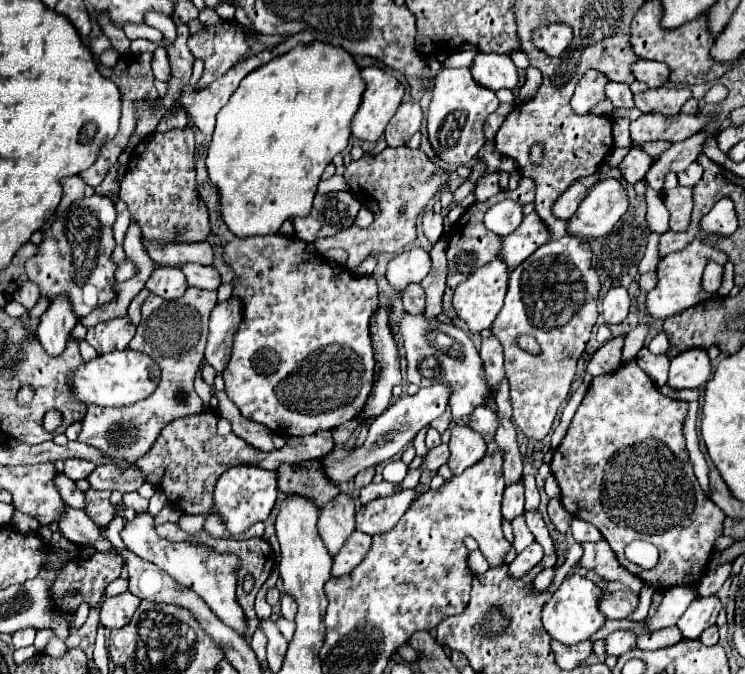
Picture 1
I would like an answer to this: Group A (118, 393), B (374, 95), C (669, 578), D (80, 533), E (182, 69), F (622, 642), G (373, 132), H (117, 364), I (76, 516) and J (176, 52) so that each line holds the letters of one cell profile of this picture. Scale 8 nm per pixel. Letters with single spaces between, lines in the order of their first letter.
A H
B G
C
D I
E J
F

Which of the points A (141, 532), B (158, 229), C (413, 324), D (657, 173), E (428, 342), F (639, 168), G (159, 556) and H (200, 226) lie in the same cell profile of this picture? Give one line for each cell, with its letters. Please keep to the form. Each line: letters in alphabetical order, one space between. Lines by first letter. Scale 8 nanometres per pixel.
A G
B H
C E
D
F

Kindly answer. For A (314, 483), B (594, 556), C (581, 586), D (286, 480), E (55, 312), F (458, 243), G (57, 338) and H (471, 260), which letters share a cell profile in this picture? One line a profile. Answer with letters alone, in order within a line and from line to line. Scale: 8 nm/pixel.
A D
B
C
E G
F H

